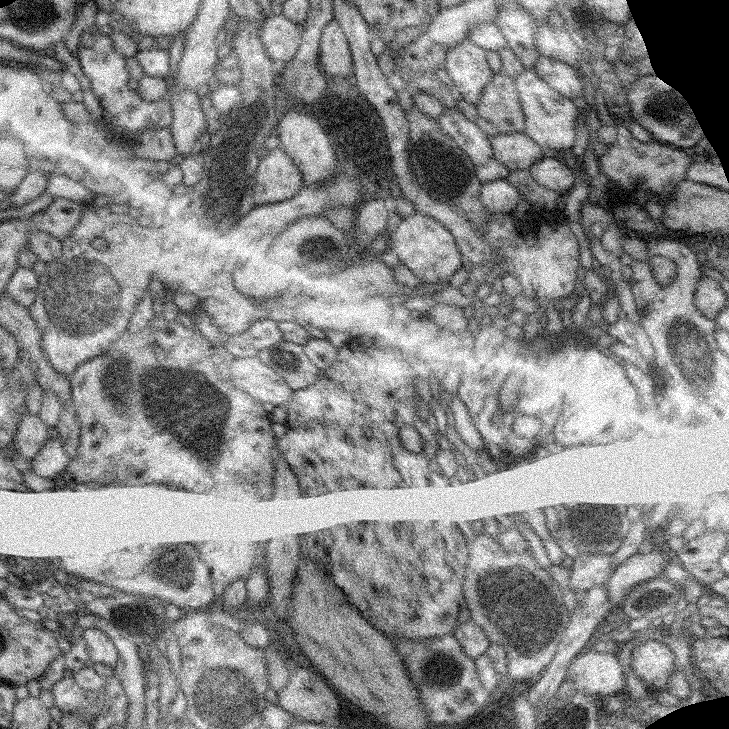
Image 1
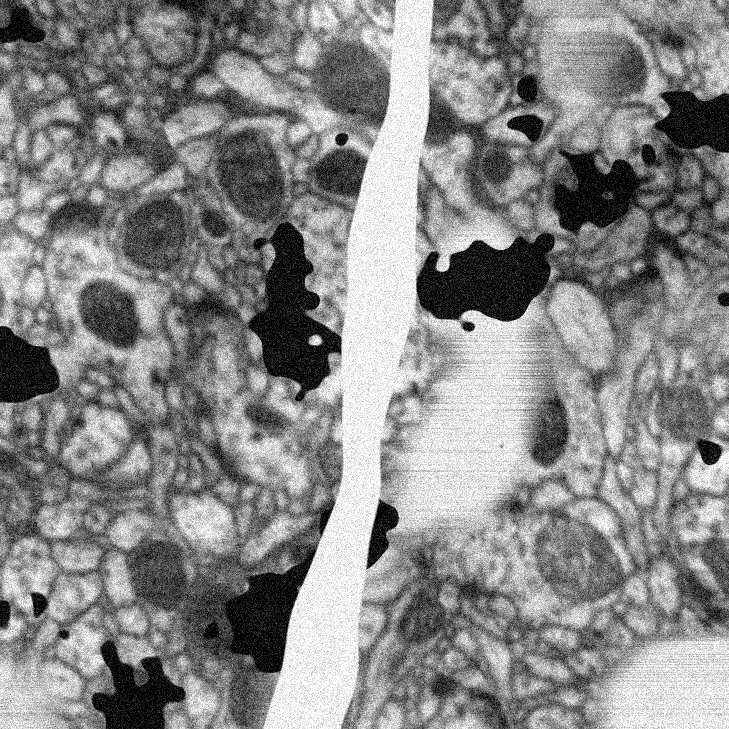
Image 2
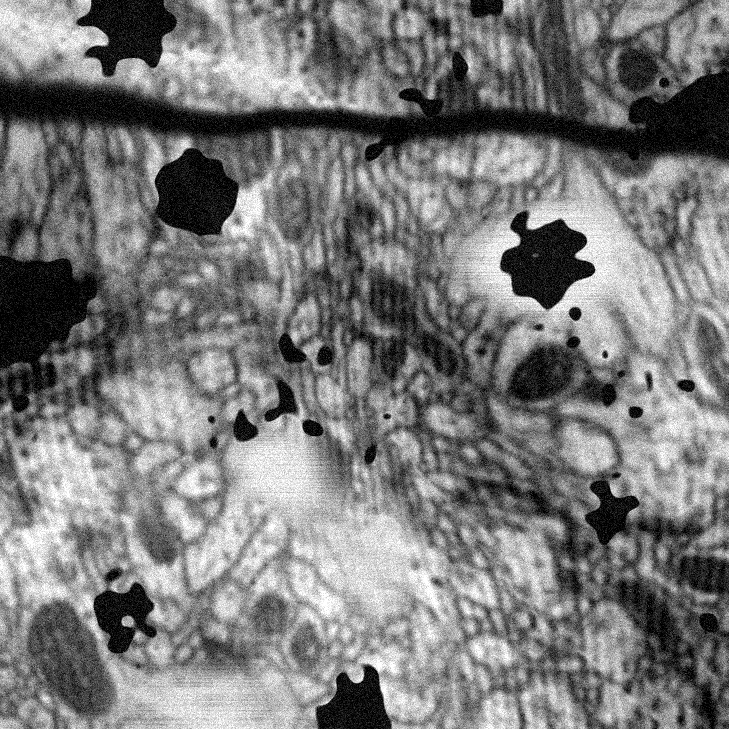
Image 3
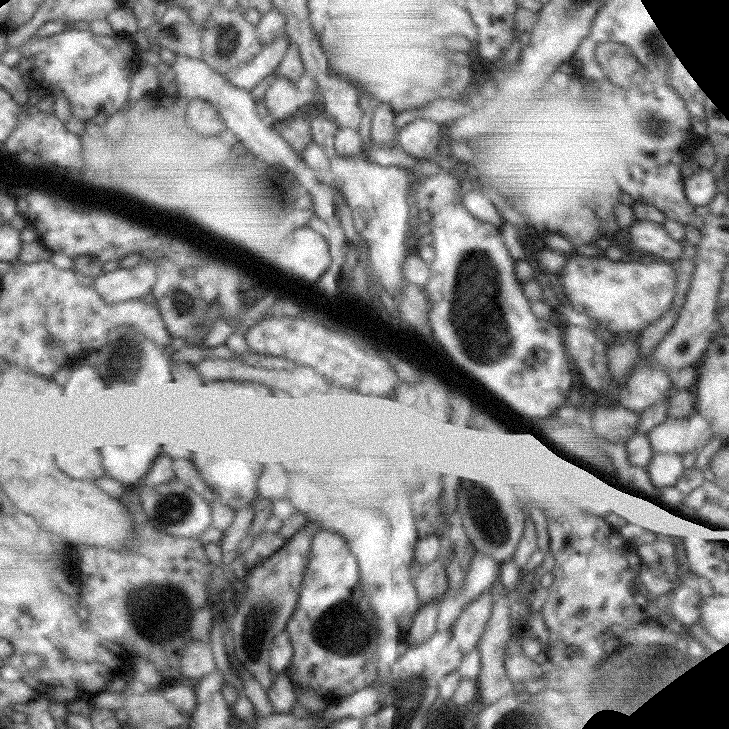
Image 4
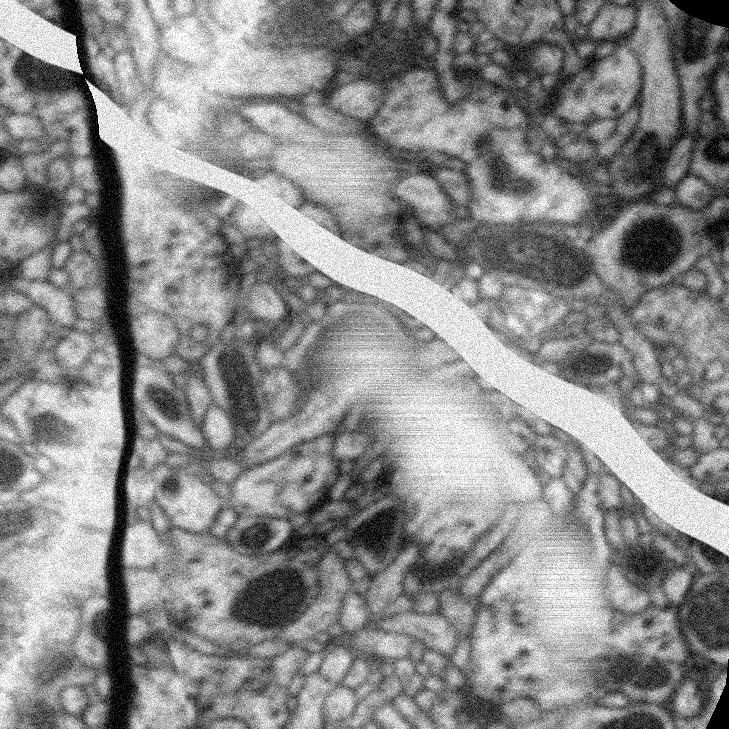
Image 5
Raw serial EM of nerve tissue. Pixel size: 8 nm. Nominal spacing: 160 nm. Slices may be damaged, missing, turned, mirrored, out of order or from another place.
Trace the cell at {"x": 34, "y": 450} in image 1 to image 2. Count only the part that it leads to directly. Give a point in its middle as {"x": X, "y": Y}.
{"x": 645, "y": 486}

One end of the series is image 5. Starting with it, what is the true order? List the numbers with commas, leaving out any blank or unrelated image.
5, 4, 3, 2, 1

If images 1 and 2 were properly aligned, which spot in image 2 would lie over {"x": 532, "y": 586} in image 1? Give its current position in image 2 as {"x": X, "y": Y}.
{"x": 224, "y": 174}

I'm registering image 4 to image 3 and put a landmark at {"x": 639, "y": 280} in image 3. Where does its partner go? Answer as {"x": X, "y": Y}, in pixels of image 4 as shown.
{"x": 75, "y": 515}

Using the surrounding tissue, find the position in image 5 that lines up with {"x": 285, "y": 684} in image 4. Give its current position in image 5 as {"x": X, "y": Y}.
{"x": 430, "y": 571}

